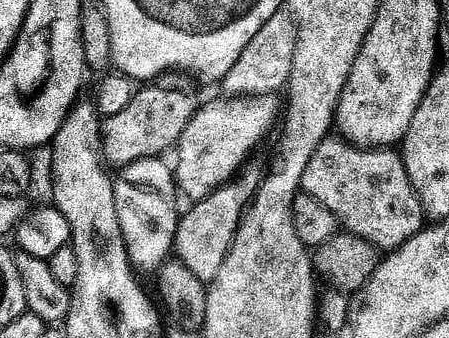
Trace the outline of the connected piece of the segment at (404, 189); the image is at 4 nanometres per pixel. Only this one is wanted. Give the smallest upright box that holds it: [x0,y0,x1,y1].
[302,146,424,253]

